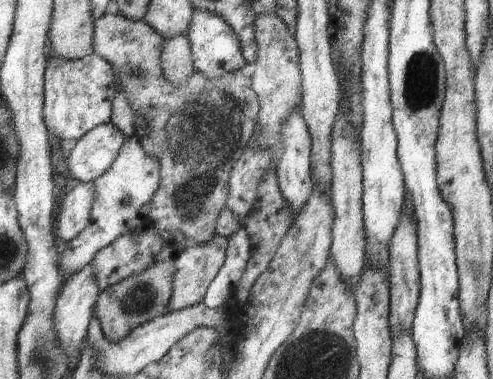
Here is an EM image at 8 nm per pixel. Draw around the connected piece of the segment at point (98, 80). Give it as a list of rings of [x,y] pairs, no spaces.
[[[48,53],[45,72],[45,123],[50,135],[62,140],[76,140],[86,136],[93,128],[110,123],[117,76],[108,59],[98,53],[80,60],[53,59]]]

